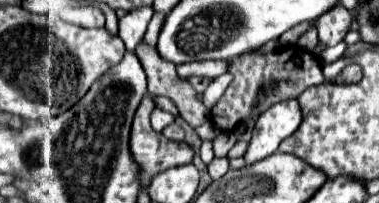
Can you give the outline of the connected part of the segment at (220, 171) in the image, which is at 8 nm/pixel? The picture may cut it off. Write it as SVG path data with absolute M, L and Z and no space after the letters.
M213 159L207 169L209 169L211 179L213 181L219 181L229 171L229 163L227 163L227 159Z

